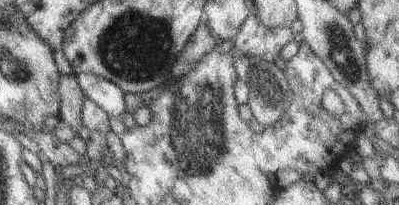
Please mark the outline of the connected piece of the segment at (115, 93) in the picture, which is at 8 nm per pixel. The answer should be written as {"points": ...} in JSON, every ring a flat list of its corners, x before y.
{"points":[[79,73,76,79,85,99,96,104,108,118,117,118,125,114,123,96,125,93,110,80,89,73]]}

